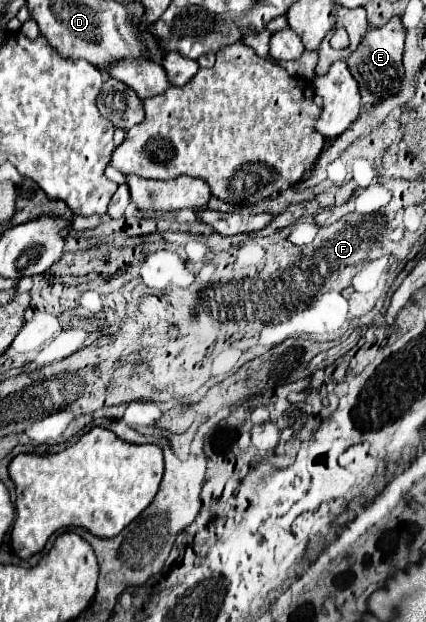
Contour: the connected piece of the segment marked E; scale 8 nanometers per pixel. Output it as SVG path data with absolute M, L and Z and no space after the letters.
M394 16L394 18L390 18L388 24L378 26L378 28L370 28L364 34L358 50L352 52L350 58L346 60L350 74L354 76L354 80L358 80L364 108L370 108L374 102L400 92L402 78L404 78L404 68L402 68L404 36L406 36L406 32L404 32L402 20L398 16Z

